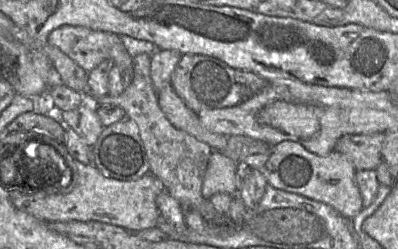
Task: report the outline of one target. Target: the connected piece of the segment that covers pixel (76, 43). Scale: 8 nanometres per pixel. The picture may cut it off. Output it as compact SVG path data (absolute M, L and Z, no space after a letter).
M62 26L48 36L48 43L59 49L86 72L110 58L114 36L82 26Z

